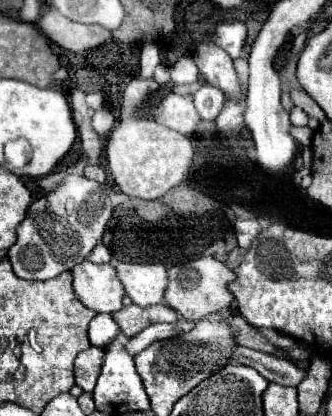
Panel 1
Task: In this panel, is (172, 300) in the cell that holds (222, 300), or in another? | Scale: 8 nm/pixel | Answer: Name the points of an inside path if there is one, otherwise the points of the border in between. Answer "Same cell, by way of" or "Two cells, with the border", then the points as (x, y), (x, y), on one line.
Same cell, by way of (196, 305)

